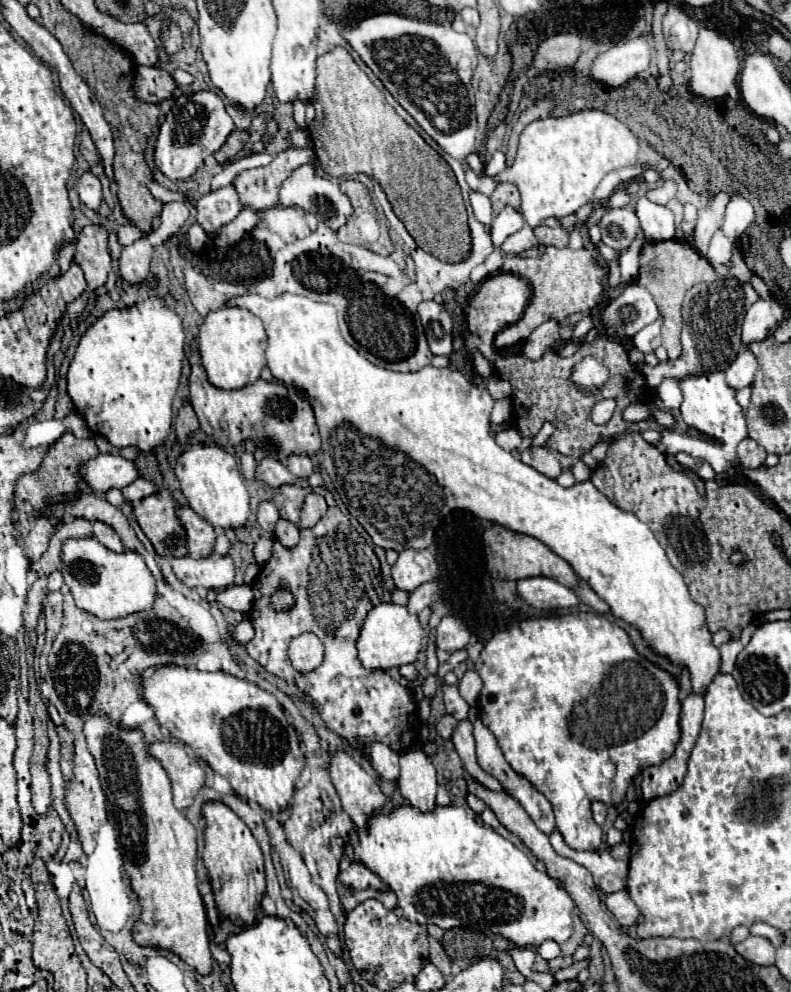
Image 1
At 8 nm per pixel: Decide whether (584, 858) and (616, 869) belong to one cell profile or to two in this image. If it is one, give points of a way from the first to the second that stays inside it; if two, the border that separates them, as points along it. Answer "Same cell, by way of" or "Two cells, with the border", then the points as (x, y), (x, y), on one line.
Same cell, by way of (600, 866)

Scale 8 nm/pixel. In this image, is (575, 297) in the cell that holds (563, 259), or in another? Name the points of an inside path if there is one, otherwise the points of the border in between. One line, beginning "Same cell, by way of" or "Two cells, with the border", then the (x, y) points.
Same cell, by way of (578, 291)

